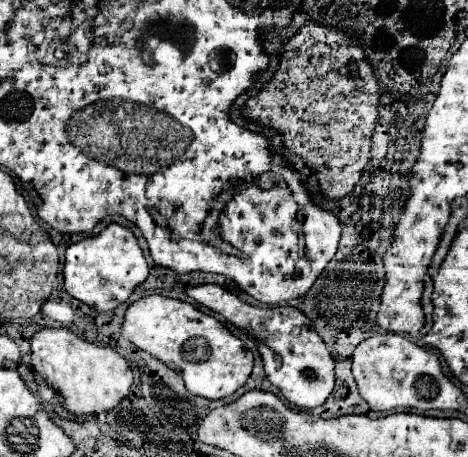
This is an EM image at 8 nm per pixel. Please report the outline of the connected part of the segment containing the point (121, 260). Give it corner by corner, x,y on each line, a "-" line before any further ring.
116,222
108,224
98,236
90,236
80,242
74,242
66,250
66,260
64,260
66,292
72,298
100,312
118,308
122,302
130,298
134,288
140,286
146,278
148,278
148,264
142,254
142,248
138,246
136,236
128,228

